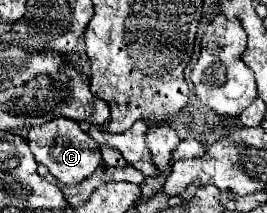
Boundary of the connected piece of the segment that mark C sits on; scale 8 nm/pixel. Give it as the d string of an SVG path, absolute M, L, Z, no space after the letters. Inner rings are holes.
M61 118L51 120L41 126L33 126L27 136L27 144L35 156L35 160L49 168L49 172L63 184L79 184L89 174L95 172L95 168L101 164L101 152L97 142L81 130L81 126L75 120Z

